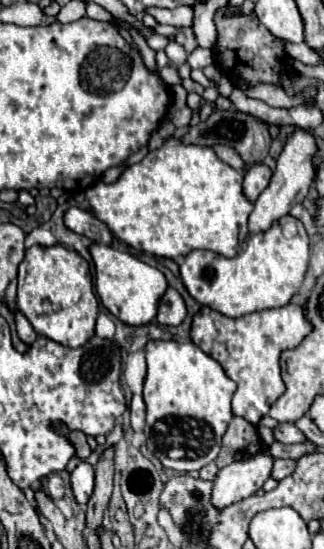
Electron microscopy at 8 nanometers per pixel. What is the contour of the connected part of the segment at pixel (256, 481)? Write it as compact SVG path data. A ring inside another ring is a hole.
M264 454L220 468L216 478L212 480L212 506L216 506L216 510L224 510L224 506L256 494L256 490L260 490L262 484L270 478L270 470L272 458Z

